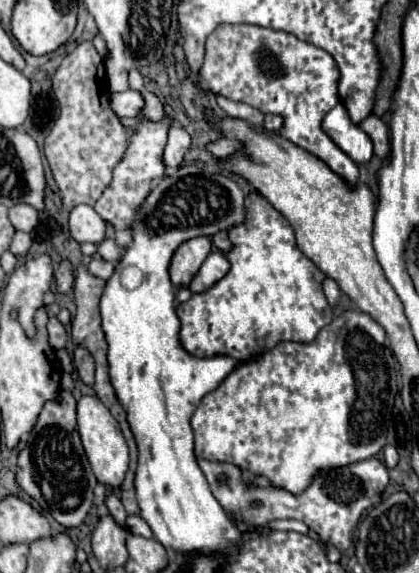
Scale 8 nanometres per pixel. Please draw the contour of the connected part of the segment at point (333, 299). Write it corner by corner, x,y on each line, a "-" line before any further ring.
325,279
323,281
323,293
325,293
325,297
327,297
327,301
331,303
331,305
335,305
337,301
339,301
339,287
337,287
337,283
333,281
333,279

